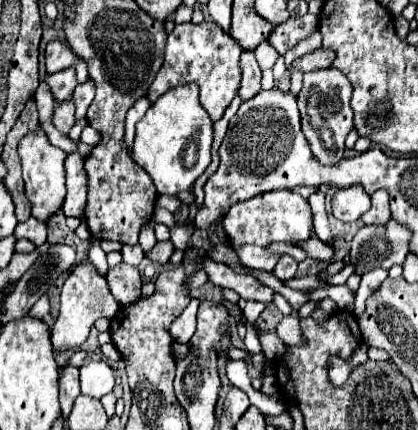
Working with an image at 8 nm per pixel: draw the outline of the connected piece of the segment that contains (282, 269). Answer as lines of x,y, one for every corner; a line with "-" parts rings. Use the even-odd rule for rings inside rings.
283,254
283,256
279,258
279,262
277,262
277,266
275,266
273,274
275,274
279,280
291,280
291,278
295,278
297,264
299,264
299,262
297,262
293,256

